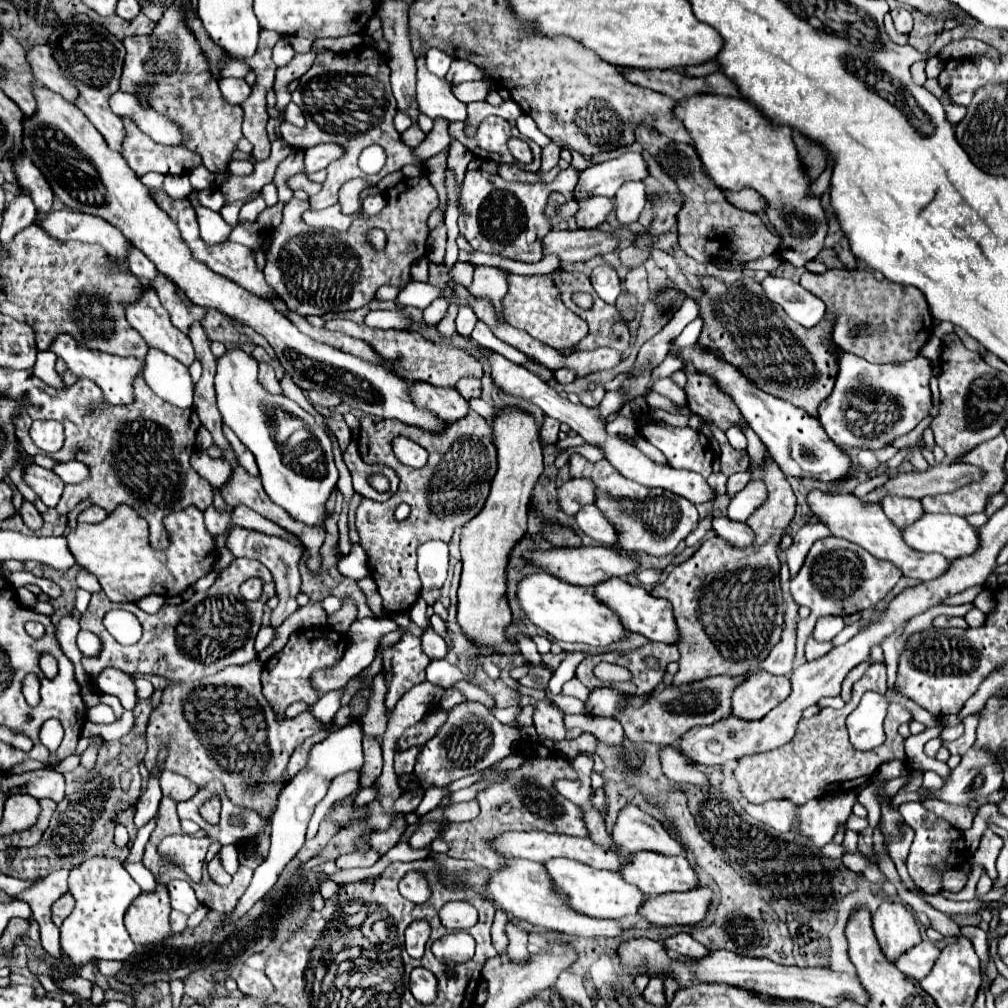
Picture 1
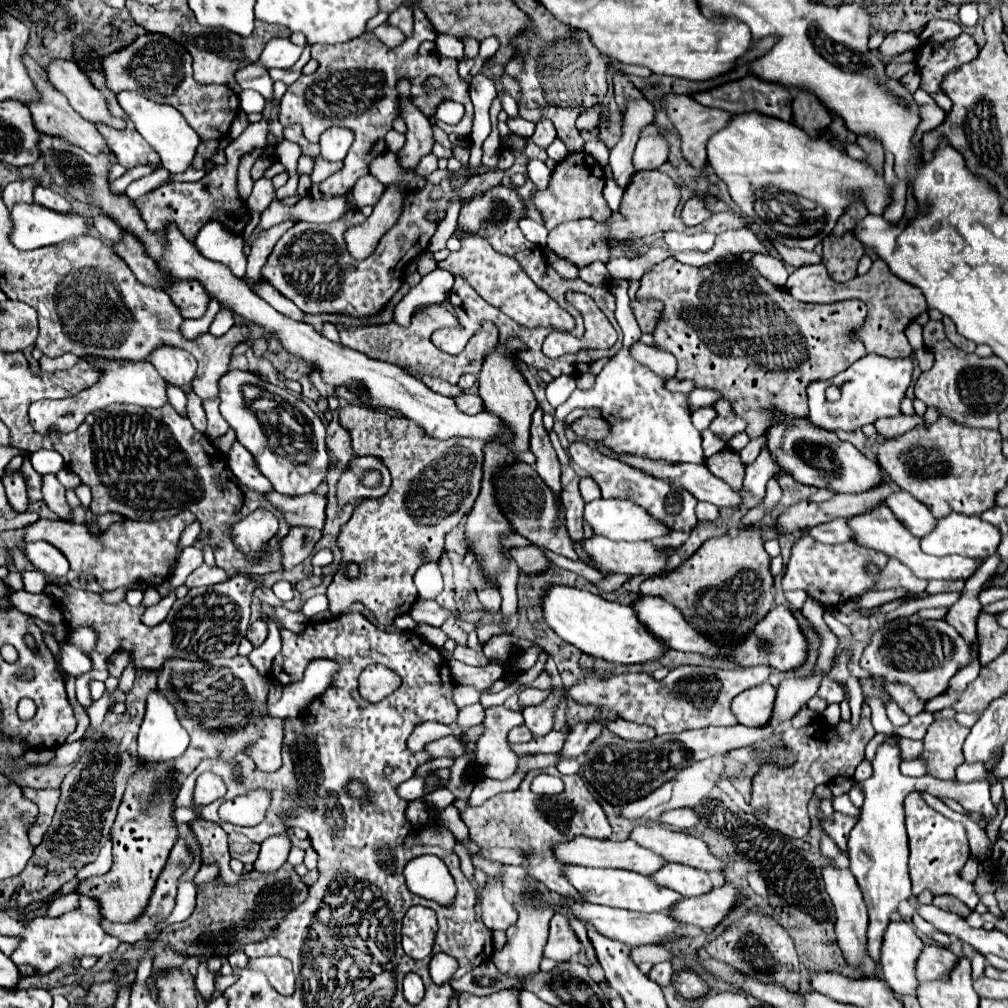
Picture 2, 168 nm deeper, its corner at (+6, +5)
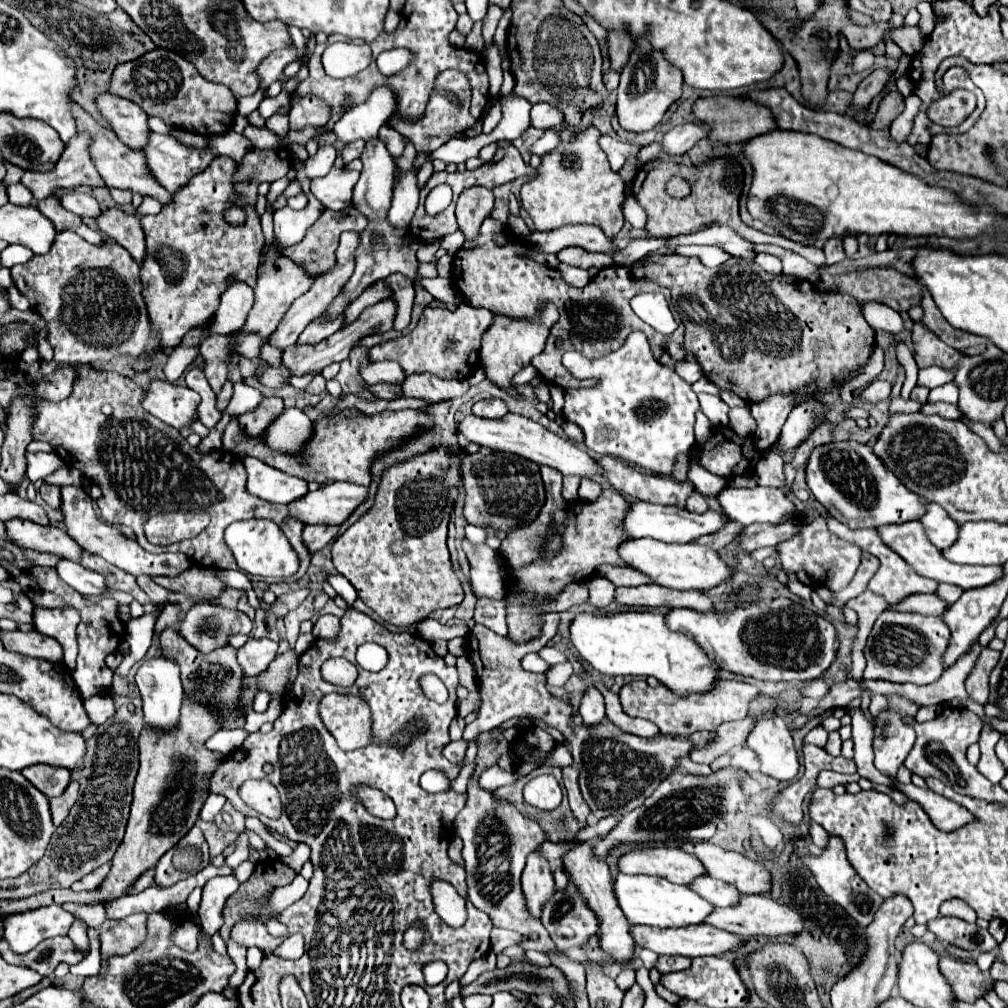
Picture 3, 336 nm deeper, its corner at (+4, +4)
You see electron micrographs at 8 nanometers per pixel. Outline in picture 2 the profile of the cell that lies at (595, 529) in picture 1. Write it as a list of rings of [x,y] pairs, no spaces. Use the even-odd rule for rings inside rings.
[[[600,498],[600,500],[588,502],[586,508],[584,508],[584,520],[590,524],[594,534],[606,536],[610,540],[638,542],[638,540],[652,540],[652,538],[658,538],[658,536],[666,536],[670,532],[670,528],[662,520],[654,518],[642,506],[634,504],[632,500],[624,500],[624,498],[612,498],[612,500]]]

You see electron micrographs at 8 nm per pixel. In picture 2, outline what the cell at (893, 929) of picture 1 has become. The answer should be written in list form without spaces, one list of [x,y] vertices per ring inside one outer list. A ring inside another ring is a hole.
[[[900,920],[890,922],[884,934],[882,944],[882,972],[888,986],[902,996],[916,996],[918,980],[916,980],[916,960],[924,948],[924,942],[916,936],[914,926]]]

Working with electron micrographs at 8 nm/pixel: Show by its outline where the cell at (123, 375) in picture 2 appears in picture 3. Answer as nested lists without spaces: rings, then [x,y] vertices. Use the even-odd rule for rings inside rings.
[[[156,377],[150,379],[142,395],[142,407],[176,429],[182,429],[196,417],[198,401],[200,395],[192,389]]]

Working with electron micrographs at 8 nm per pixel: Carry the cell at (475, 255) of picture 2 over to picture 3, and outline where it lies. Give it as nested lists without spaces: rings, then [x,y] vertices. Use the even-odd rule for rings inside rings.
[[[468,187],[458,197],[456,219],[464,239],[468,241],[478,239],[480,225],[490,215],[492,207],[494,207],[494,195],[490,189],[484,189],[484,187]]]

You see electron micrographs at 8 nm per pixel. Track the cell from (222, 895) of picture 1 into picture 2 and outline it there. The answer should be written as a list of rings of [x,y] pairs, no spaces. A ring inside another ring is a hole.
[[[196,820],[192,822],[194,834],[198,838],[198,842],[202,844],[202,856],[204,856],[204,864],[210,862],[218,862],[220,864],[220,880],[226,884],[236,884],[242,880],[240,874],[234,874],[228,868],[230,862],[230,854],[228,854],[228,838],[226,832],[222,830],[220,824],[216,822],[206,822],[206,820]]]

